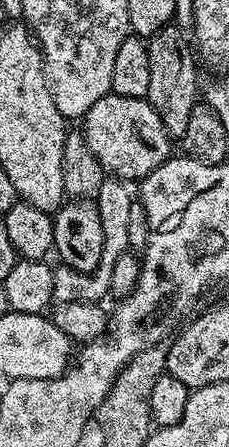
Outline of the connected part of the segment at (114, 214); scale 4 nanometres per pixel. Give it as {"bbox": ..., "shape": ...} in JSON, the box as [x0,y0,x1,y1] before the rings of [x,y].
{"bbox":[53,177,135,304],"shape":[[[106,177],[95,200],[99,209],[101,224],[103,225],[103,257],[99,261],[96,273],[92,275],[79,273],[75,269],[64,265],[53,267],[53,297],[58,304],[97,303],[101,301],[101,298],[106,298],[107,291],[102,286],[103,280],[109,280],[111,273],[115,270],[115,261],[119,261],[119,257],[124,251],[130,250],[127,232],[129,226],[131,226],[131,205],[134,201],[135,187],[130,180]]]}

